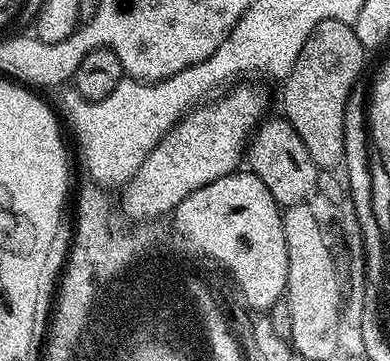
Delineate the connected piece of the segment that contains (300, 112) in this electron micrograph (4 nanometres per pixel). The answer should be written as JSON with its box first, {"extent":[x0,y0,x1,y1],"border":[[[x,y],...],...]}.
{"extent":[281,19,367,171],"border":[[[338,19],[324,20],[308,36],[292,72],[281,83],[282,110],[287,122],[296,128],[308,156],[319,171],[338,170],[344,162],[344,112],[353,85],[363,77],[367,47],[360,44],[353,25]]]}

